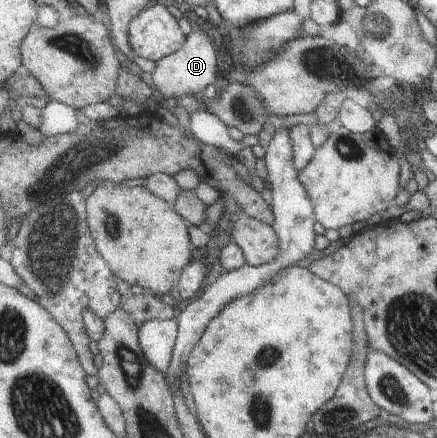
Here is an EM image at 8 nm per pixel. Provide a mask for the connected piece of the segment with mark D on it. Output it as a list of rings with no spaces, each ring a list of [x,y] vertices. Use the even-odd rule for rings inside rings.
[[[202,31],[190,33],[187,42],[180,51],[164,57],[156,63],[151,79],[159,93],[166,97],[180,99],[184,96],[201,94],[208,85],[220,83],[218,79],[218,53],[212,45],[212,39]]]

